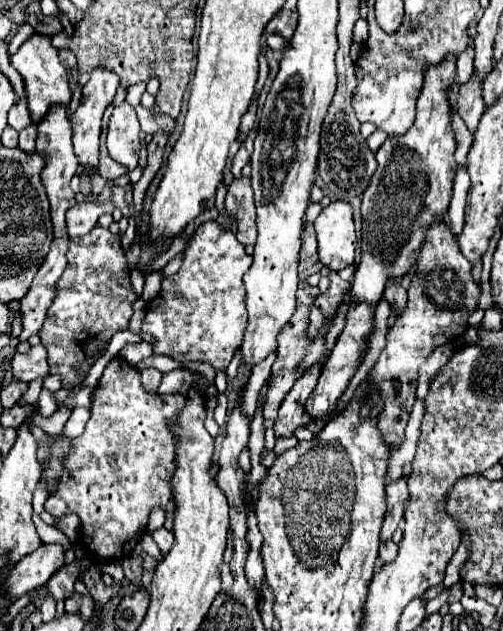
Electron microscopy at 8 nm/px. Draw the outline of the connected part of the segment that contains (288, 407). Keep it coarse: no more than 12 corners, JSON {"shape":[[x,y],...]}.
{"shape":[[308,369],[282,401],[276,439],[292,437],[312,417],[306,413],[320,369]]}

